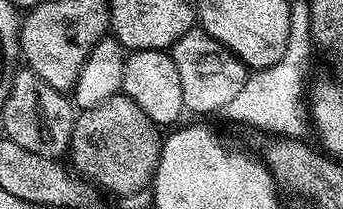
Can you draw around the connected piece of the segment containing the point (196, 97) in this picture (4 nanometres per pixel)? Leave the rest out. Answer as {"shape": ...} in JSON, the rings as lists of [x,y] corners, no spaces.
{"shape":[[[201,28],[185,32],[181,40],[177,40],[169,48],[173,64],[177,64],[177,72],[181,75],[181,96],[183,109],[195,114],[211,114],[214,110],[226,111],[229,100],[241,92],[245,80],[249,77],[248,67],[225,44],[213,40]]]}

